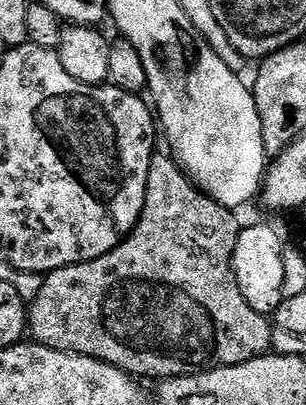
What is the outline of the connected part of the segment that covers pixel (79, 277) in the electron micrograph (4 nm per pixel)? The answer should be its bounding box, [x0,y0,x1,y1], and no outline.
[28,154,274,382]

